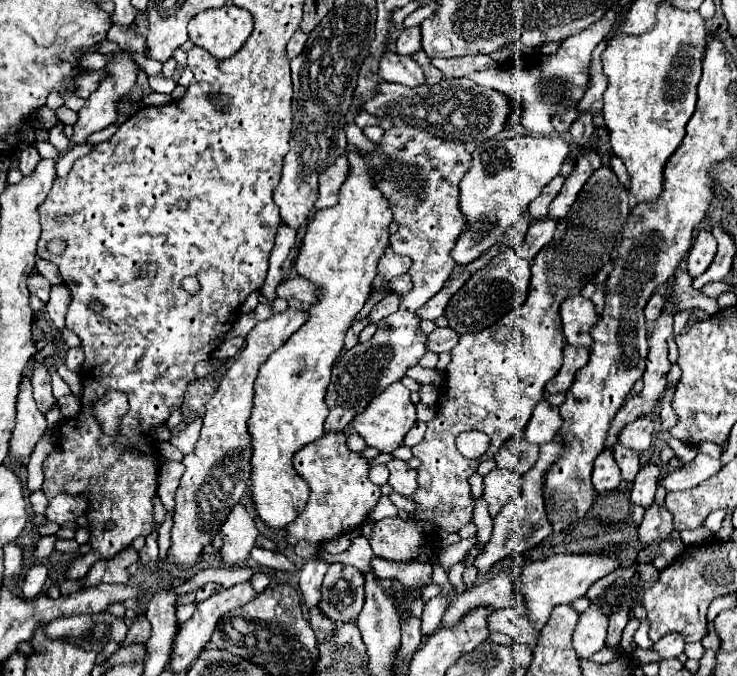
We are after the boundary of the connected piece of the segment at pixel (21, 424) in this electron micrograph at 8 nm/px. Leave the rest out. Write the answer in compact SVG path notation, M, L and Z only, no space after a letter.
M24 377L20 383L18 393L18 417L16 417L16 429L10 443L10 455L16 463L28 465L30 455L48 429L46 417L38 411L34 397L32 397L32 383L30 377Z

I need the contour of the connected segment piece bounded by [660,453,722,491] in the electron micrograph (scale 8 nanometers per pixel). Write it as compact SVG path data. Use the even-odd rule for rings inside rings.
M698 453L688 465L684 465L682 469L674 469L668 475L664 475L664 479L660 481L662 487L666 491L682 491L682 489L692 489L696 485L700 485L702 481L706 481L708 477L716 475L720 471L720 461L712 459L704 453Z

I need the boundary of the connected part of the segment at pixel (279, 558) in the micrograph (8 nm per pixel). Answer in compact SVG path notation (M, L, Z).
M254 547L252 559L258 565L264 565L264 567L272 567L272 569L278 569L278 571L288 571L288 573L298 573L298 567L294 563L290 563L282 553L274 553L274 551L268 551L268 549Z

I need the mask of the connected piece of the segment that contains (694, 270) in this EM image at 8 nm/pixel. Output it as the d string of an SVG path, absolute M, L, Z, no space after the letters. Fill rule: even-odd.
M700 231L688 253L688 273L692 277L702 275L716 255L716 239L710 231Z

